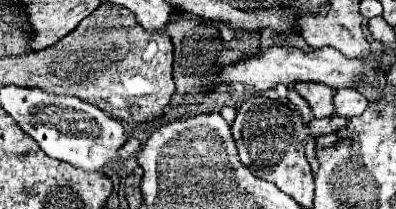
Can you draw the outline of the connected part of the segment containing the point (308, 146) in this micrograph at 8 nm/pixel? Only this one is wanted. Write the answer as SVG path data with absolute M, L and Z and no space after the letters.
M309 137L307 143L305 143L305 157L307 157L309 165L311 165L313 175L315 175L317 169L319 169L319 161L317 161L317 155L315 155L315 139L313 137Z

